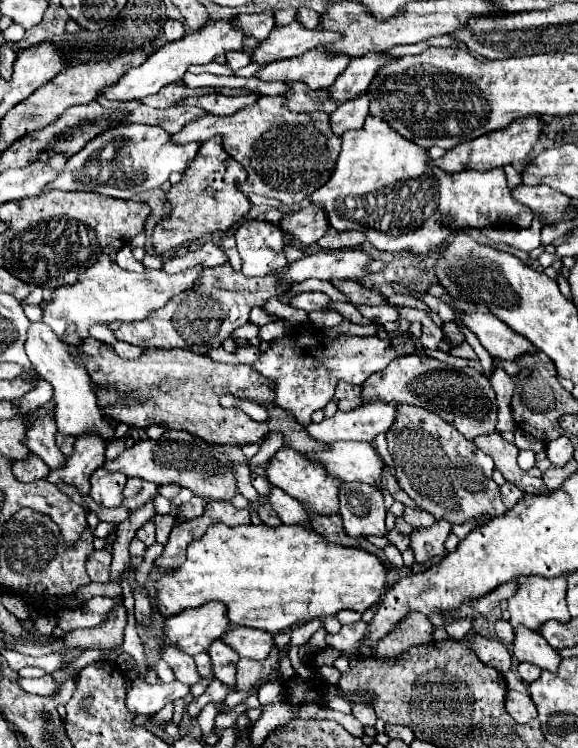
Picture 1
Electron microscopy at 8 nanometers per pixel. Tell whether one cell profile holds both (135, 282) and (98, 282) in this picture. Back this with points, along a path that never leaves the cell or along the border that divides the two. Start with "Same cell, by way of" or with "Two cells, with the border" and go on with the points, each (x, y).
Same cell, by way of (116, 284)

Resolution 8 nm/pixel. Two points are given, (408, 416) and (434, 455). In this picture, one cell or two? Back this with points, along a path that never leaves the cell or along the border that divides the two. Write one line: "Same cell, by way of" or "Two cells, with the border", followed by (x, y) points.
Same cell, by way of (416, 439)

